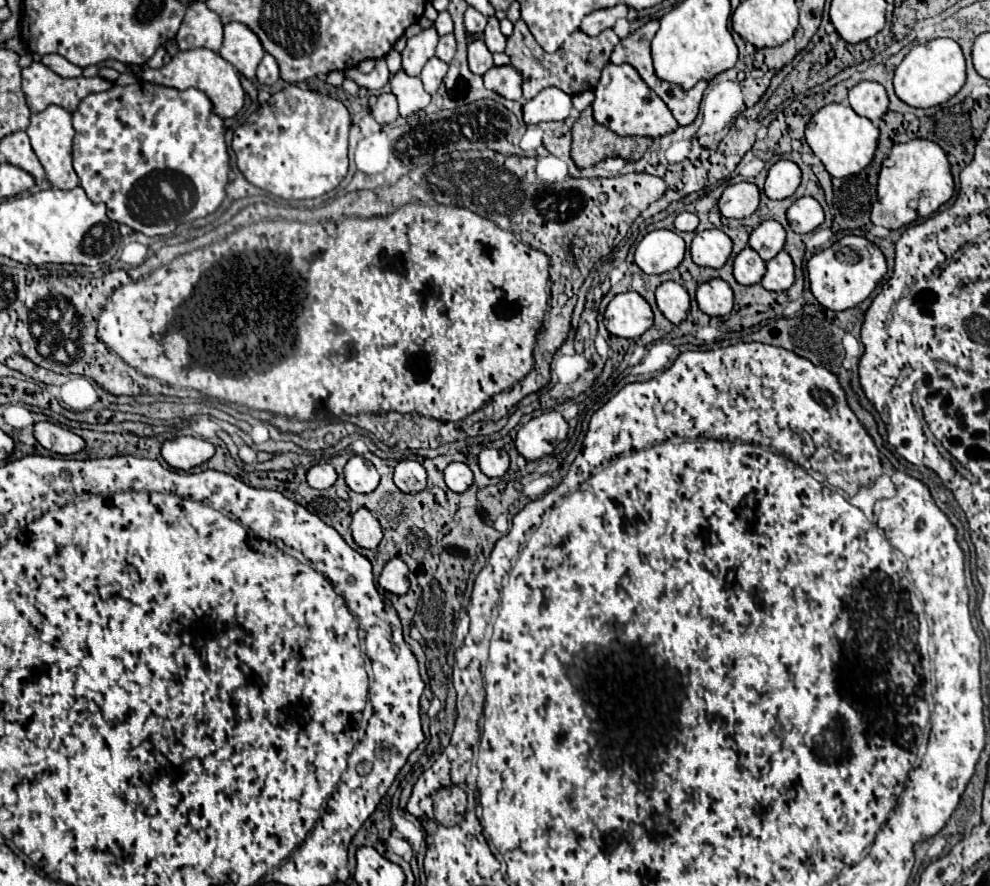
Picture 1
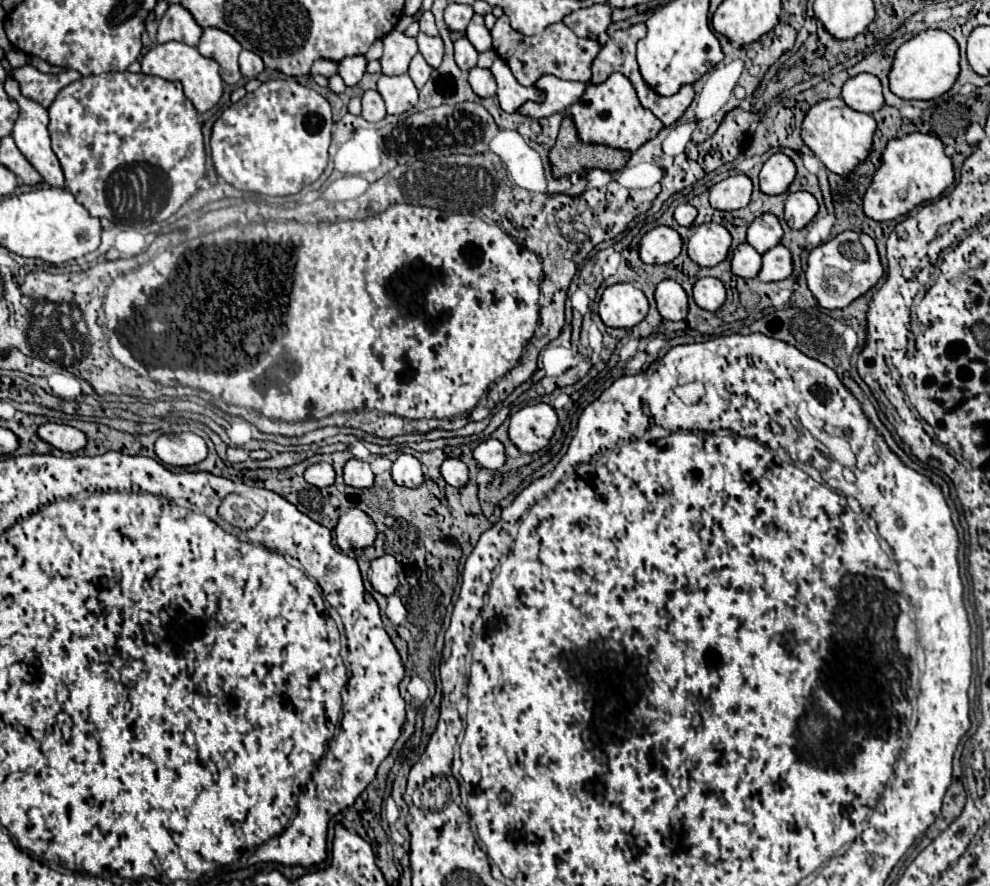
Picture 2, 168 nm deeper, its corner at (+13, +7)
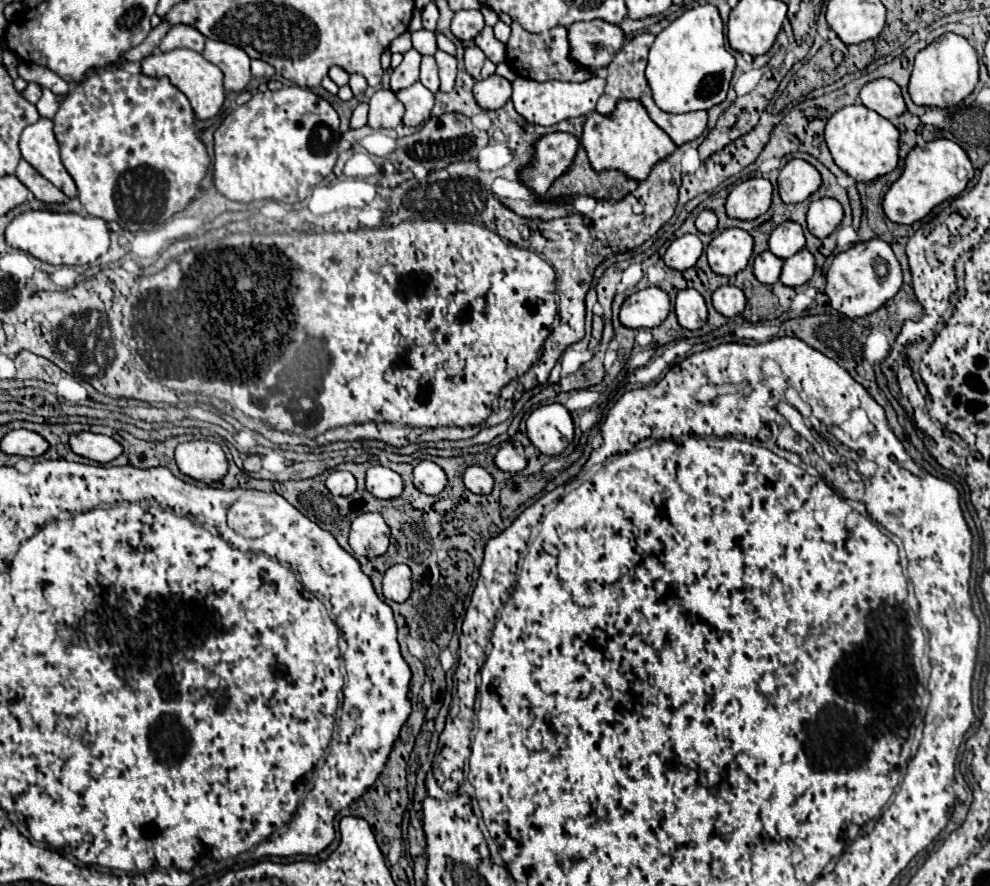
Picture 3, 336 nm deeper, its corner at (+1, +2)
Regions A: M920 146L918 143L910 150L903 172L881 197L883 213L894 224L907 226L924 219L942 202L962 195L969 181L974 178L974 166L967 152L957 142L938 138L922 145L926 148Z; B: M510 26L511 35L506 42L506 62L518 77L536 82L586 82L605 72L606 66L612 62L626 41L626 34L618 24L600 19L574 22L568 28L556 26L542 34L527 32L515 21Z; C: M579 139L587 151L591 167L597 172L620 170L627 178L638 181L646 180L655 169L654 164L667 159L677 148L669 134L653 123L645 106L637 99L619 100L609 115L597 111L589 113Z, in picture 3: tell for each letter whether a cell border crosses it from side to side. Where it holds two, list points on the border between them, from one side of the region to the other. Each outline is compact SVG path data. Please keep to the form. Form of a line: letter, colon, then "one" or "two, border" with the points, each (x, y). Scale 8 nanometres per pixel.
A: one
B: two, border (568, 28), (567, 36), (571, 56), (578, 63), (590, 68), (596, 74)
C: one

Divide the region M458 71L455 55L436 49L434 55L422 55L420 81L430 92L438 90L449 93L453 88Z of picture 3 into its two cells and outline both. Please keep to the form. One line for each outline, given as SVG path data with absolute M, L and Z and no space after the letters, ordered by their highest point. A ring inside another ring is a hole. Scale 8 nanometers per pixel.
M436 49L434 57L438 66L439 90L449 93L453 88L458 71L458 59L455 55Z
M422 55L420 81L432 93L436 93L439 90L438 66L434 55Z

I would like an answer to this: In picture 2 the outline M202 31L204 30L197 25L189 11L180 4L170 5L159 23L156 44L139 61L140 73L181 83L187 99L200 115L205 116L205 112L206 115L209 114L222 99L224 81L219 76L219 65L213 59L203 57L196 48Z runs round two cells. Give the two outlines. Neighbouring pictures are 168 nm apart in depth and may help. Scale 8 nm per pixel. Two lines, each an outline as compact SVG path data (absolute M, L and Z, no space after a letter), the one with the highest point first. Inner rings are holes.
M180 4L170 5L159 23L156 44L178 41L190 46L197 46L204 31L191 13Z
M178 41L154 44L146 55L140 57L139 61L140 73L181 83L187 99L193 103L195 110L202 116L205 116L205 112L206 115L209 114L210 110L222 99L224 81L219 76L219 65L213 59L203 57L196 46Z

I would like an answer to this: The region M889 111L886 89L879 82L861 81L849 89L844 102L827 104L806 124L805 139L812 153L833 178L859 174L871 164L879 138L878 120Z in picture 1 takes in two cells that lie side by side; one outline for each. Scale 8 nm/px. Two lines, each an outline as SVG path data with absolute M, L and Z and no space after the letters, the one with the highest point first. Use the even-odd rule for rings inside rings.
M857 82L849 89L845 102L858 116L868 118L875 124L889 111L888 93L879 82Z
M845 101L827 104L815 111L805 129L808 146L833 178L848 177L867 169L877 150L878 138L877 125L868 118L858 116Z

